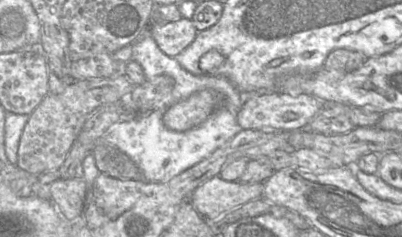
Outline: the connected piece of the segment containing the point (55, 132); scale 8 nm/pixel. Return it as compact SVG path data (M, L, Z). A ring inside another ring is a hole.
M120 71L109 78L73 81L60 94L48 93L29 115L16 165L34 175L59 170L88 117L104 104L125 101L133 88L134 84Z

